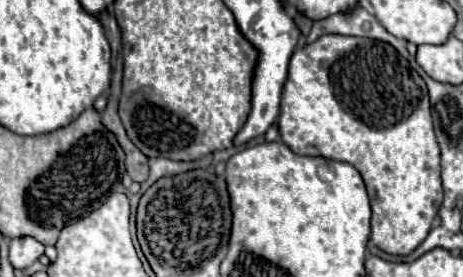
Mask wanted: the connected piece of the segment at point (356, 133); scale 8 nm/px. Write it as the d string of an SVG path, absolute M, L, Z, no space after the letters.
M322 35L314 43L306 45L304 49L296 51L290 59L288 65L288 79L282 89L282 105L280 105L280 117L278 117L278 127L282 141L298 155L320 155L326 159L334 161L344 161L350 163L352 167L358 169L362 175L370 205L372 205L372 235L370 239L374 241L376 247L390 255L410 255L430 233L432 219L438 213L438 207L442 203L442 183L440 183L440 147L436 143L434 127L432 127L432 111L430 111L430 99L428 99L428 89L424 79L410 67L410 63L388 43L376 41L376 39L364 39L364 37L344 37L344 35Z

